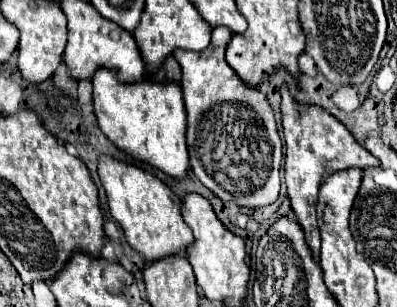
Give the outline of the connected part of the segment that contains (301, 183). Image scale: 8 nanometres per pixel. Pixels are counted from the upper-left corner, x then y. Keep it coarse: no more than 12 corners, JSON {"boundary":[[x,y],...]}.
{"boundary":[[281,86],[285,182],[319,264],[323,174],[379,166],[327,110]]}

